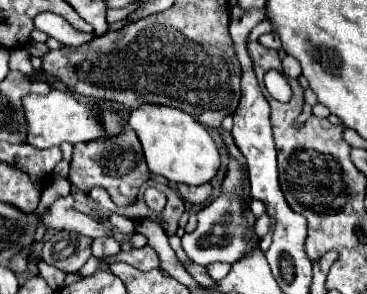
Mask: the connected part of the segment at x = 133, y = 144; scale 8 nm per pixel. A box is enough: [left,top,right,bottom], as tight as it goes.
[69,127,151,207]

